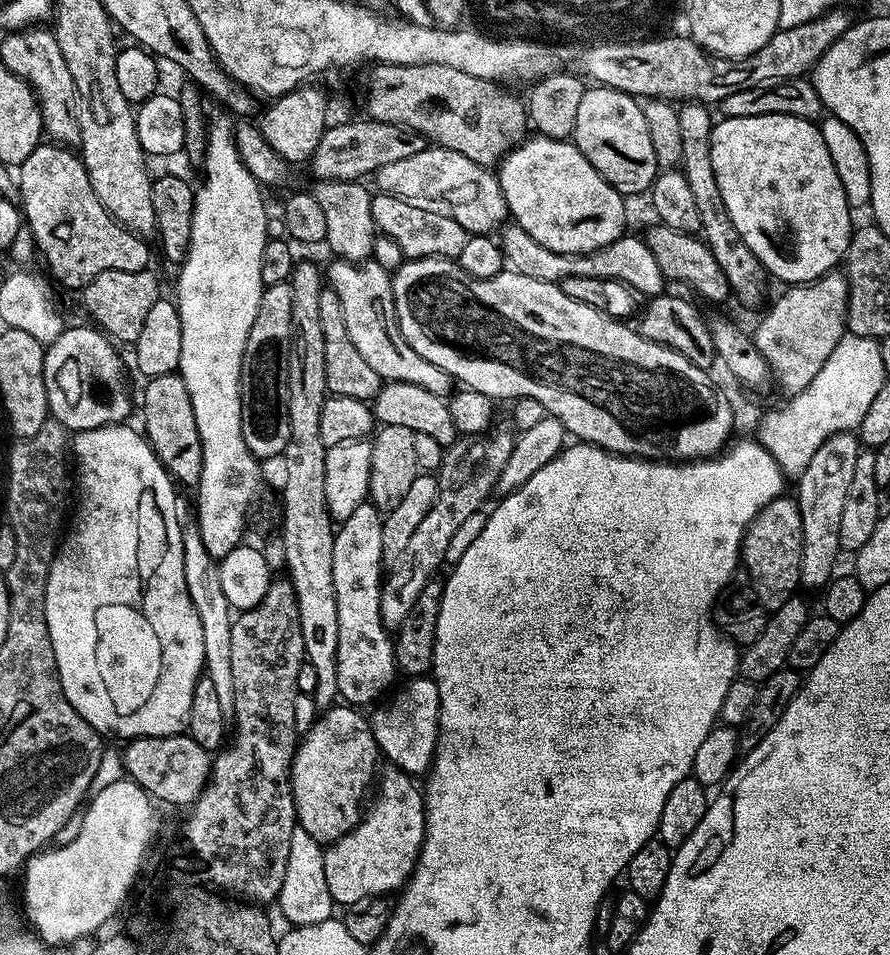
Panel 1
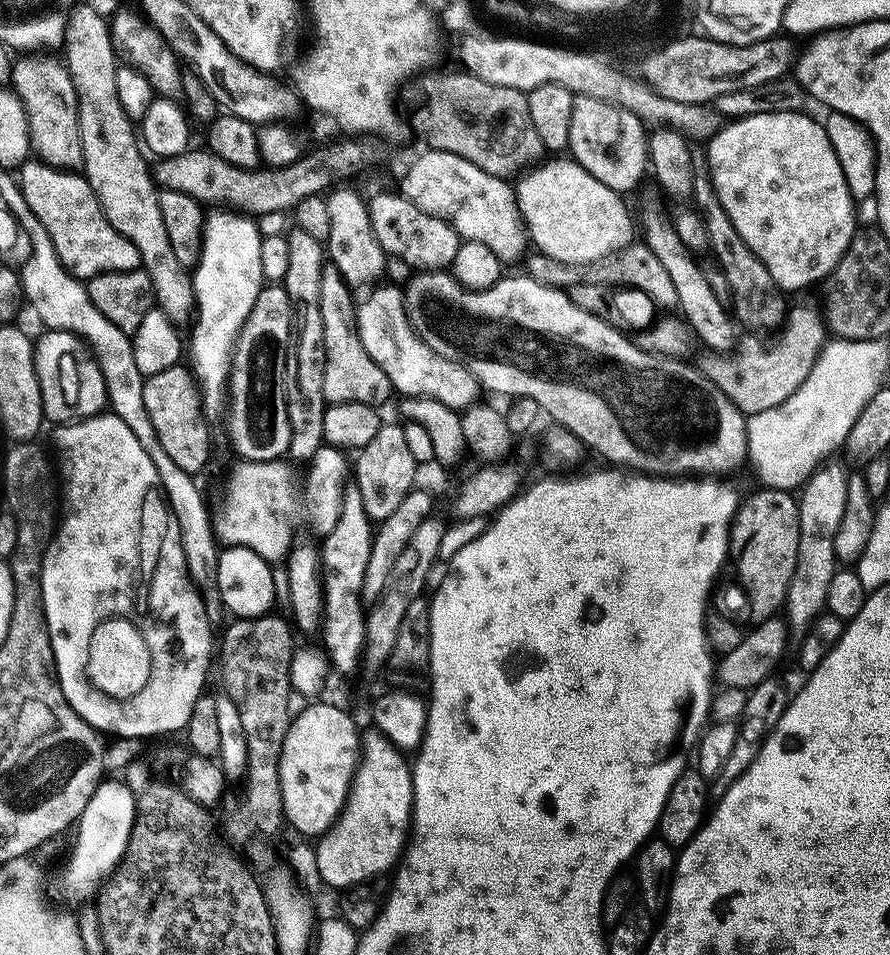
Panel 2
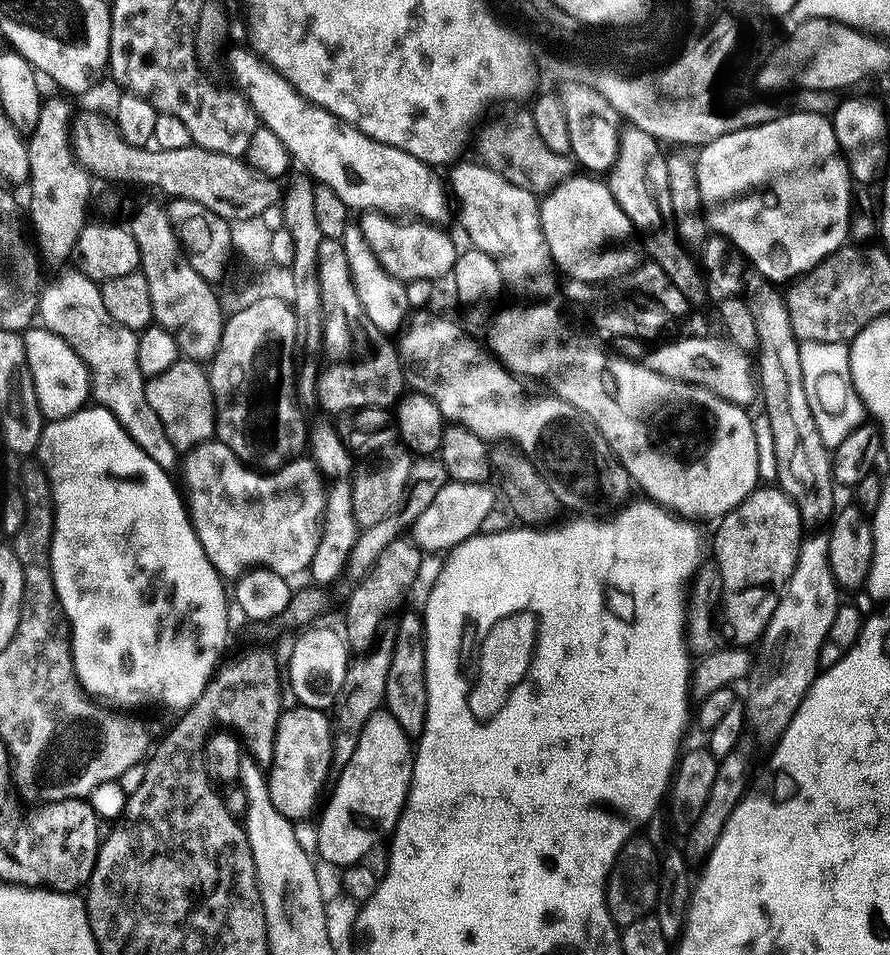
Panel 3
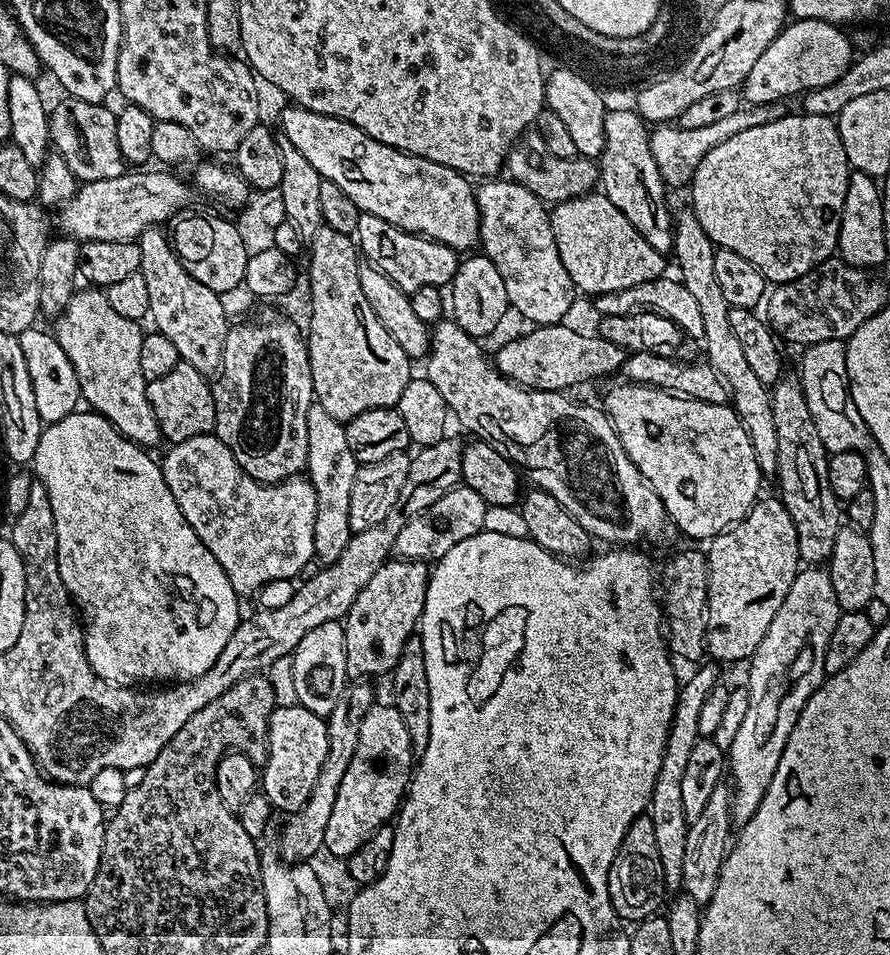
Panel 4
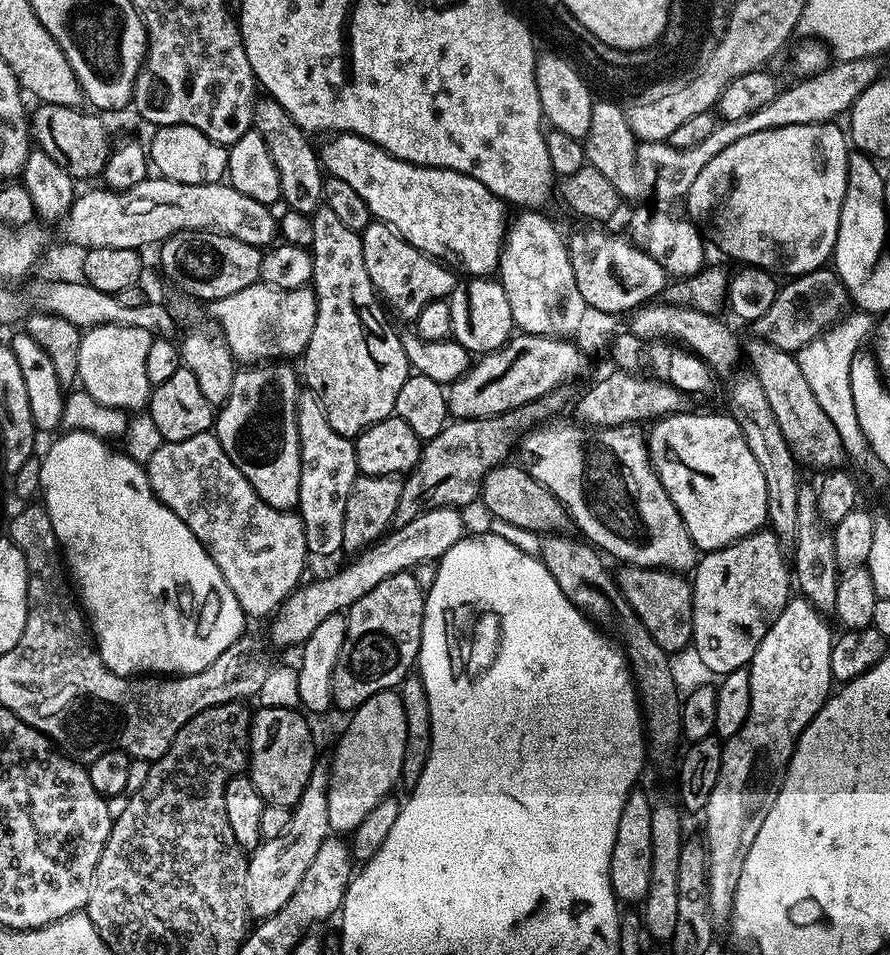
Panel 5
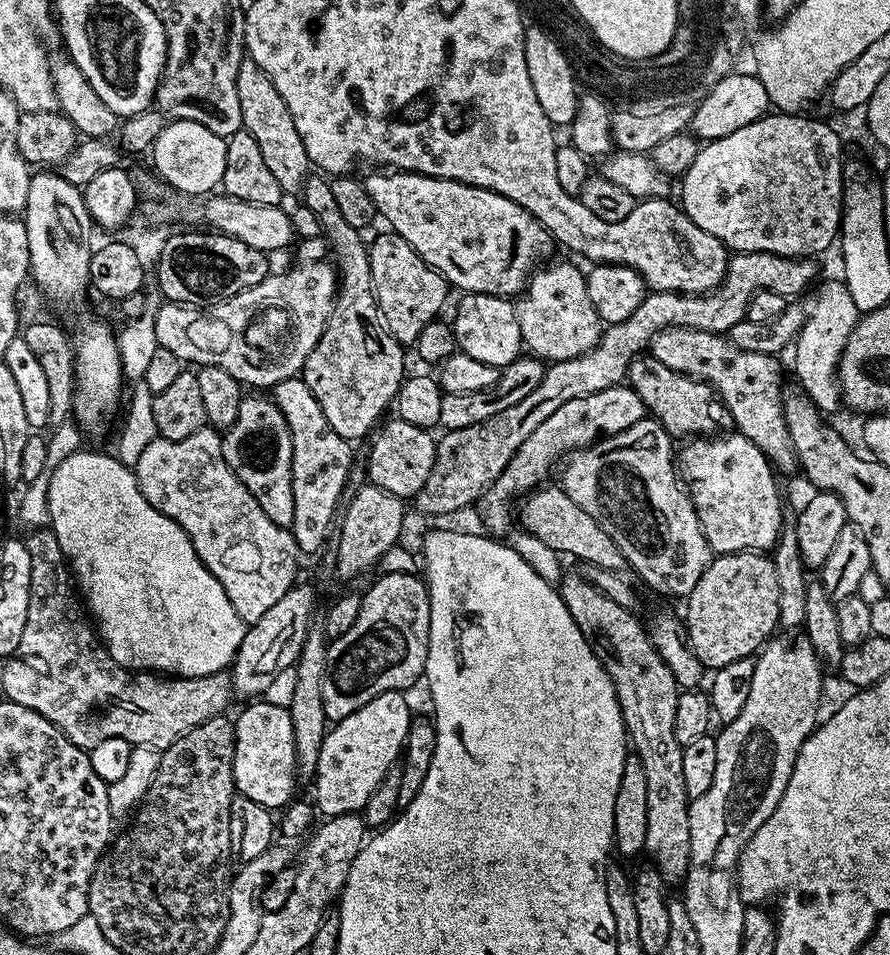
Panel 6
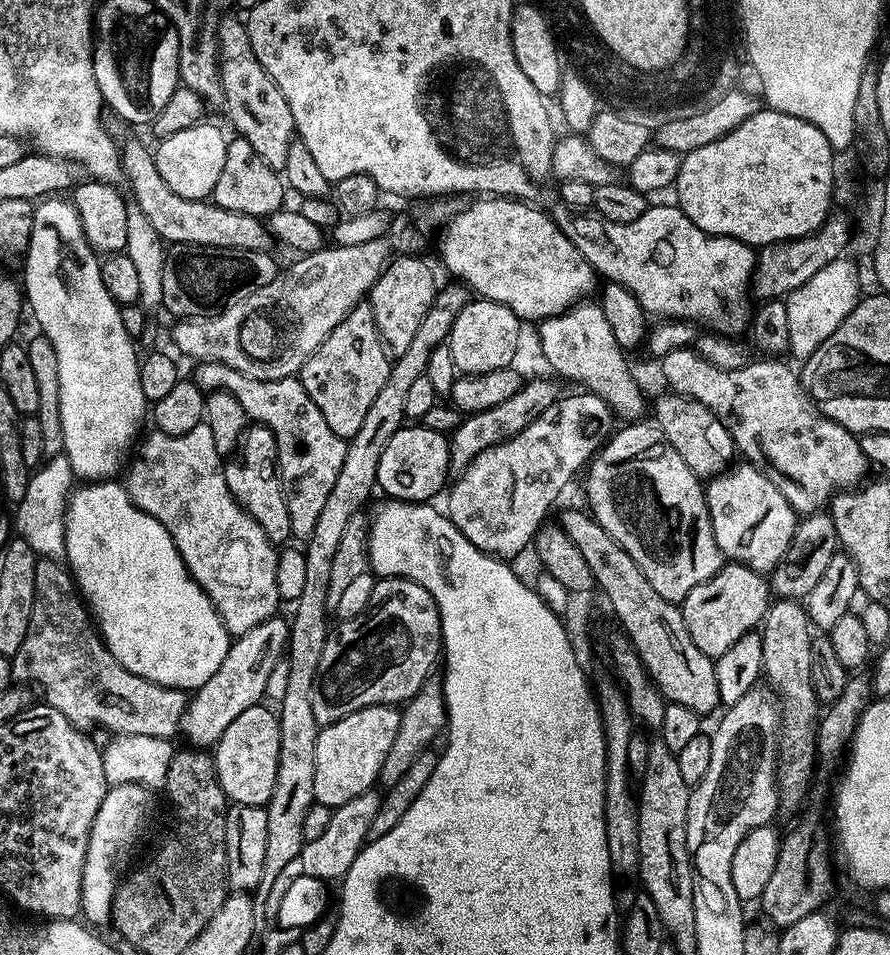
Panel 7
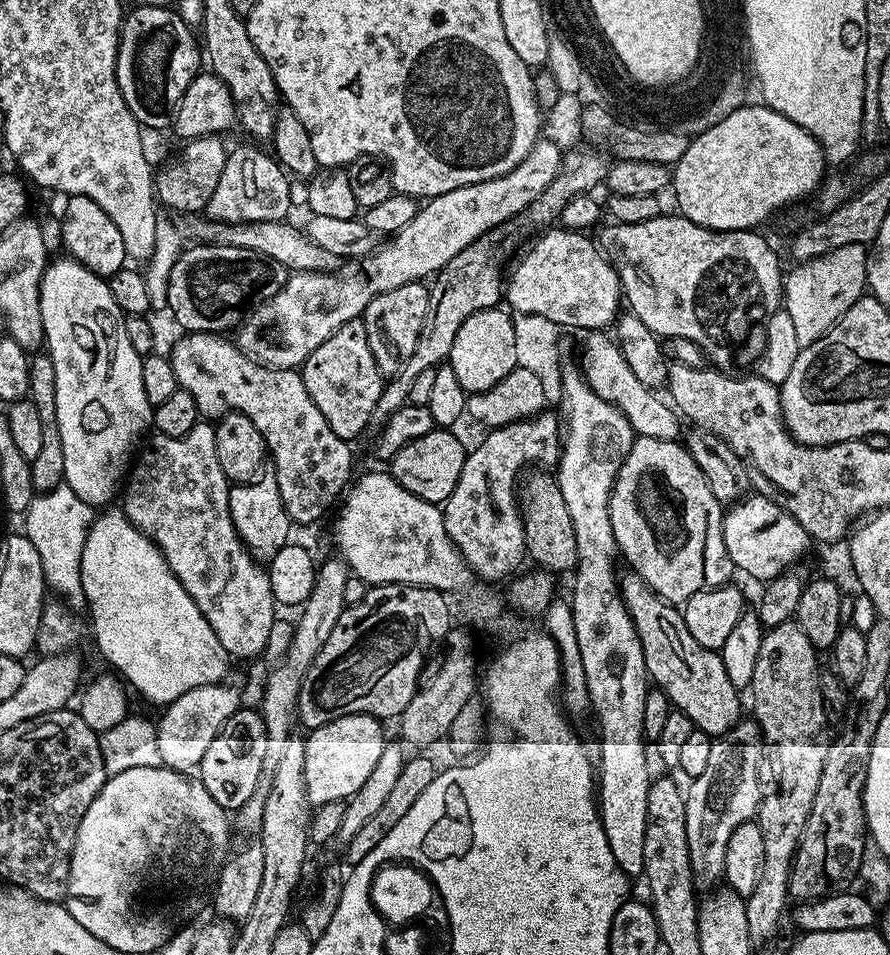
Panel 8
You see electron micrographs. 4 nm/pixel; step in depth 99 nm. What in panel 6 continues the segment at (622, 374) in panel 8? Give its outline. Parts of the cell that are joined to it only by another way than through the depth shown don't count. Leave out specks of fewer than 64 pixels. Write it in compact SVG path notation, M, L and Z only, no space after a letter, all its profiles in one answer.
M551 264L532 273L515 301L523 347L545 362L578 358L582 350L599 344L602 331L598 310L590 302L585 273L572 264Z

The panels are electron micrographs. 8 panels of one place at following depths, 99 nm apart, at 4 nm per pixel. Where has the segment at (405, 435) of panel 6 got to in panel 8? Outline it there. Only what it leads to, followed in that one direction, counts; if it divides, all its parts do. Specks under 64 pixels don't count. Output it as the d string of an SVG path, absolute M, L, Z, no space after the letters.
M435 427L430 434L422 434L422 438L414 438L390 461L390 474L403 488L410 490L418 498L440 506L454 494L454 486L458 486L458 474L462 474L466 447L455 436L455 431Z

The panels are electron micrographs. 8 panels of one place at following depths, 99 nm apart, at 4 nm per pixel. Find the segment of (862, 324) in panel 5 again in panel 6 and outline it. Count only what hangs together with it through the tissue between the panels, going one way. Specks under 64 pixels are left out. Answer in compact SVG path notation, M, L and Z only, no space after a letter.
M839 279L817 287L816 301L807 309L802 330L796 336L796 376L800 379L799 387L816 403L825 414L831 414L836 407L841 407L842 397L837 380L840 355L858 323L862 313L854 304L850 291Z

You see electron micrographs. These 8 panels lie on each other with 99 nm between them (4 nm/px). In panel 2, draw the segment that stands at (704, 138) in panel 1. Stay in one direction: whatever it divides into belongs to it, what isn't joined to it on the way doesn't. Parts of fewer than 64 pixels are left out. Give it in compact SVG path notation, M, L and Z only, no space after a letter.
M697 174L694 178L692 197L694 204L697 204L695 207L702 213L711 251L716 251L716 258L720 262L719 271L723 272L732 291L735 319L756 332L768 332L771 328L779 329L786 320L785 293L776 285L774 278L770 278L770 270L762 266L754 250L750 250L750 246L742 242L738 230L734 230L734 222L730 222L730 216L722 210L716 192L712 188L711 179L707 175Z

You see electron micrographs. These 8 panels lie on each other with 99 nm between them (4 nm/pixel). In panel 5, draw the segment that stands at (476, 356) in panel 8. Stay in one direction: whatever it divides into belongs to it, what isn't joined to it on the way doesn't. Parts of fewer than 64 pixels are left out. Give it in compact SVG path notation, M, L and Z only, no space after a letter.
M468 278L457 283L452 295L447 297L450 306L450 322L452 323L451 339L473 354L487 354L498 350L514 335L514 325L510 314L510 301L506 298L506 290L496 278Z

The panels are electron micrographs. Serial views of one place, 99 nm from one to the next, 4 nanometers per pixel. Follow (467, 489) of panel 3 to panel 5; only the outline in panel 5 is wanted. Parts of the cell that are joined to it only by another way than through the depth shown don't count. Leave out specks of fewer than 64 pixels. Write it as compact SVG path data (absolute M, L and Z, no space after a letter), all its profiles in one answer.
M454 507L426 510L418 514L414 522L406 522L406 526L393 527L385 532L379 540L364 548L351 559L354 561L345 568L338 569L333 576L324 576L321 580L310 581L309 584L301 583L271 617L273 642L280 648L288 648L291 644L300 646L326 618L352 608L354 602L358 602L358 598L366 598L366 594L370 594L370 590L374 590L378 582L386 582L386 578L399 572L416 570L419 564L424 564L427 560L439 561L446 554L446 550L450 550L450 546L464 539L464 515L461 509Z

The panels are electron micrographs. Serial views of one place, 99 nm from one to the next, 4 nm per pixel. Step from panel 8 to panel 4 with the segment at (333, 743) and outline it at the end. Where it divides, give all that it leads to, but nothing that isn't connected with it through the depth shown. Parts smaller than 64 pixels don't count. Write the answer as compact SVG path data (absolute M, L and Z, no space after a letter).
M373 703L362 718L362 730L358 733L358 746L354 758L346 766L342 786L338 786L338 798L334 798L334 811L326 822L323 851L332 856L346 858L362 846L362 842L389 823L399 813L414 771L414 753L410 734L406 734L406 722L391 703Z

